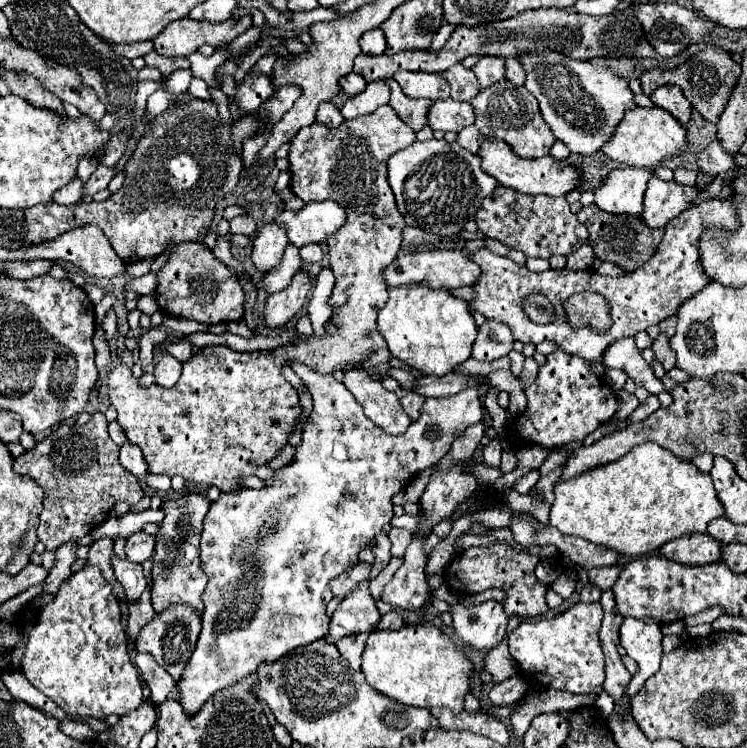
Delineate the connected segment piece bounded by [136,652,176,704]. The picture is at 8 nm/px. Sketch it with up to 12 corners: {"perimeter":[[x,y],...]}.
{"perimeter":[[138,654],[136,666],[150,688],[150,704],[176,698],[176,682],[152,654]]}

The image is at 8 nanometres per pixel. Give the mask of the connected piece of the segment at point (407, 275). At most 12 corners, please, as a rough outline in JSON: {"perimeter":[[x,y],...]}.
{"perimeter":[[460,250],[400,254],[388,286],[470,286],[480,276]]}

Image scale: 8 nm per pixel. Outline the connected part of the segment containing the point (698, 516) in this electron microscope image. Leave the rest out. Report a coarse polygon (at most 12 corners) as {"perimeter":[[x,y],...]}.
{"perimeter":[[658,444],[554,488],[550,524],[644,556],[724,516]]}

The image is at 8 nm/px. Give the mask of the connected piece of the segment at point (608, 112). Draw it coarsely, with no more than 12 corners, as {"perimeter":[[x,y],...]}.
{"perimeter":[[520,52],[526,90],[570,152],[598,152],[636,106],[624,78]]}

